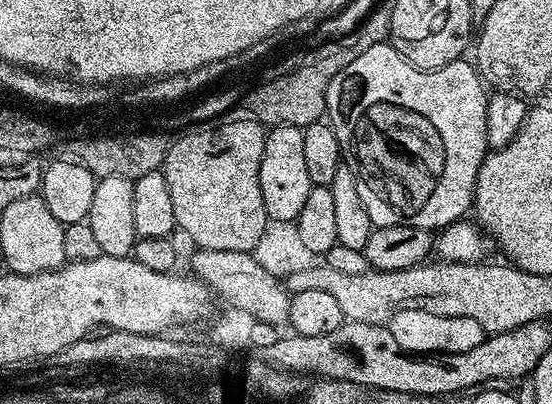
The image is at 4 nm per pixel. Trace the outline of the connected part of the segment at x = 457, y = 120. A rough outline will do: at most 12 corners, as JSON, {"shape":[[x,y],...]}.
{"shape":[[392,44],[331,79],[374,226],[462,220],[489,149],[468,60]]}

